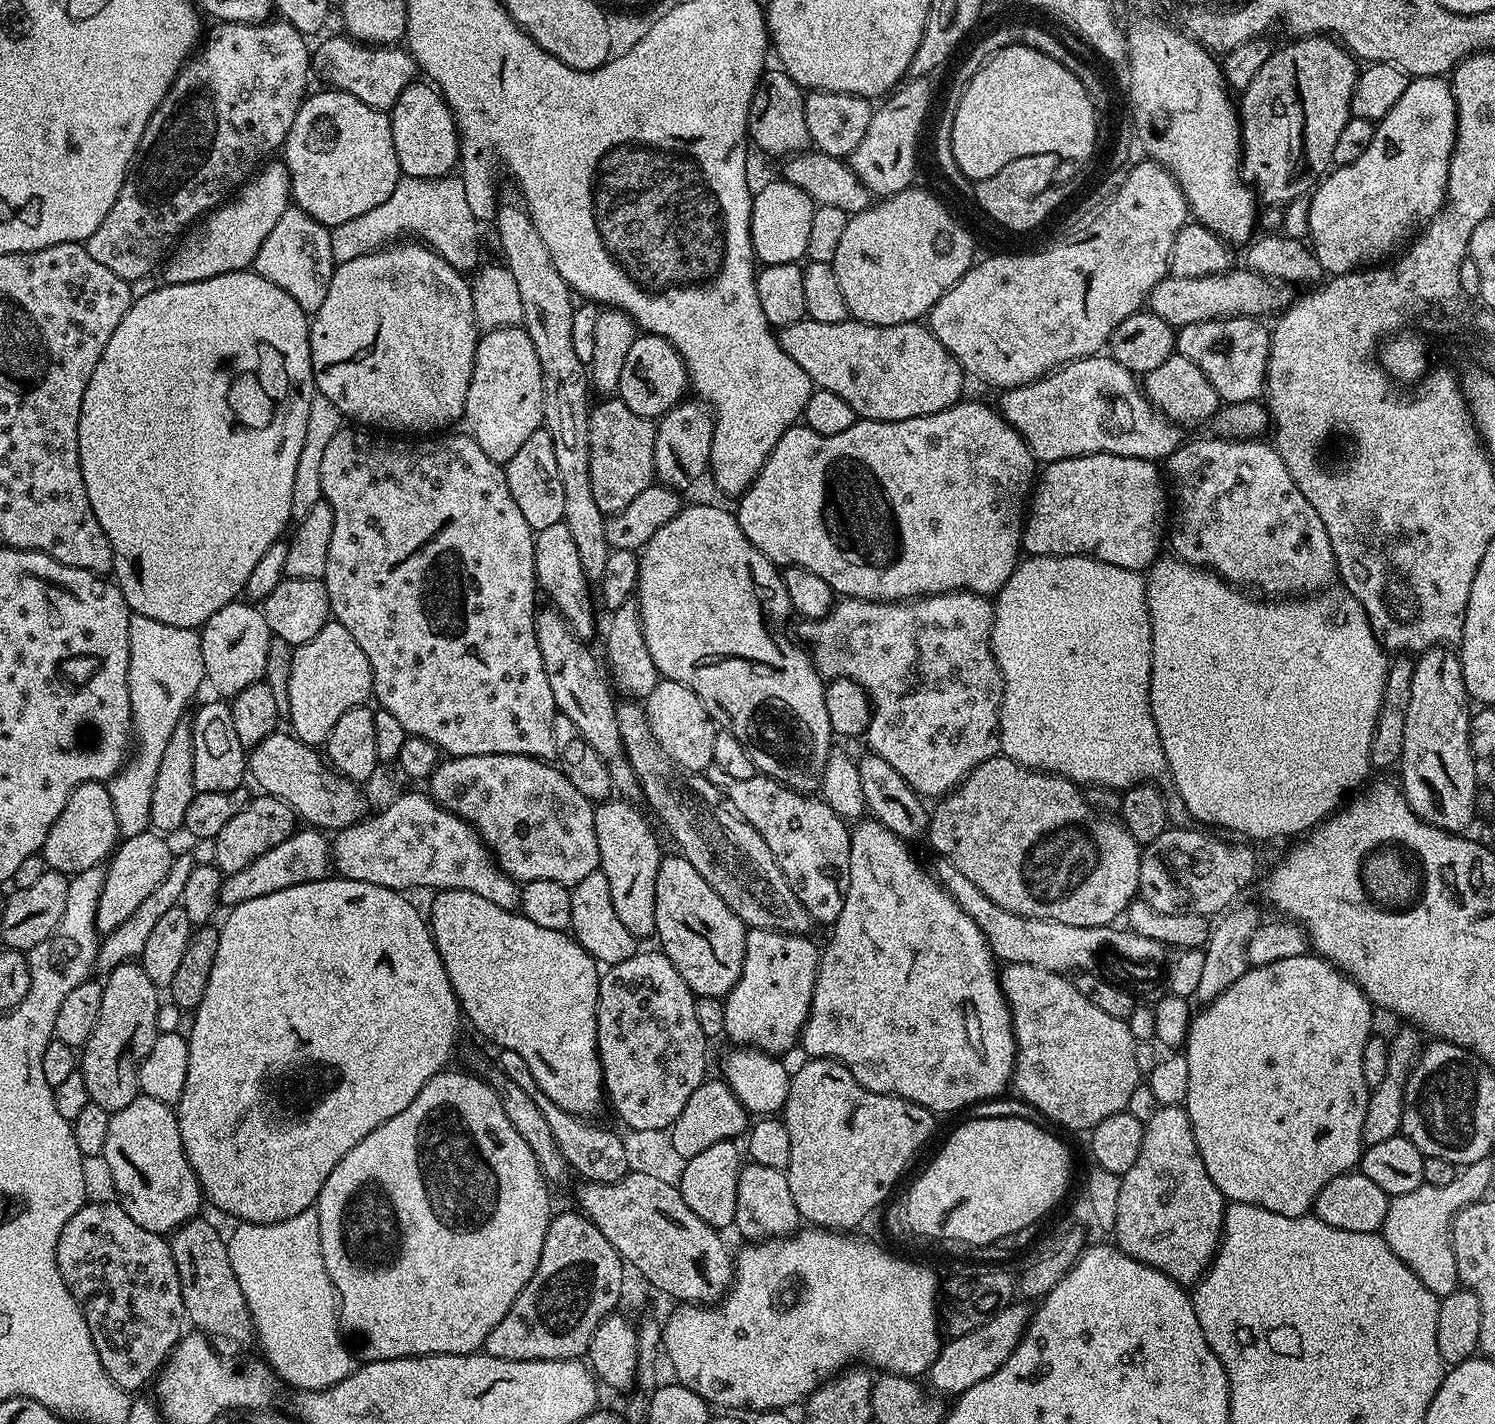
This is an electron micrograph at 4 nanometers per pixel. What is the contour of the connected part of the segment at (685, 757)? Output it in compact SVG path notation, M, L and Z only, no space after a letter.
M661 679L646 698L646 711L656 744L675 764L694 773L699 773L712 764L714 738L718 728L702 702L689 688L673 680Z

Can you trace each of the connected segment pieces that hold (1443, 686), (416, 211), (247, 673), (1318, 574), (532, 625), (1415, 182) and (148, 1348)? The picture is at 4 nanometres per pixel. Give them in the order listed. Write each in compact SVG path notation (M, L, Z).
M1451 647L1426 648L1415 657L1413 682L1406 724L1403 727L1401 756L1398 761L1402 791L1410 810L1428 824L1447 832L1463 833L1476 816L1476 767L1478 761L1468 749L1470 738L1470 697L1462 678L1459 655Z
M401 175L400 181L394 186L394 194L390 194L382 206L374 206L374 210L366 210L366 214L358 214L358 218L350 218L350 222L342 222L331 229L330 250L336 264L350 262L350 258L374 252L395 241L399 232L409 232L412 235L409 237L428 245L432 251L446 258L450 266L468 274L481 263L480 228L481 221L476 220L474 210L470 210L466 186L459 175L420 178Z
M233 602L222 606L199 629L200 649L207 683L217 697L237 696L246 686L263 680L266 670L266 650L270 650L273 634L263 611L252 602Z
M1207 435L1197 440L1185 439L1166 457L1166 480L1171 495L1172 492L1176 495L1176 513L1170 516L1170 544L1172 540L1176 551L1173 553L1187 564L1215 572L1229 584L1261 588L1264 591L1261 593L1272 598L1292 598L1331 585L1338 573L1330 534L1326 534L1318 510L1294 486L1294 478L1290 478L1290 470L1286 470L1286 462L1282 462L1275 447L1271 443L1263 444L1265 441L1260 438L1234 440Z
M344 426L341 427L338 434L334 434L334 438L330 438L330 443L326 446L326 451L322 457L322 498L328 503L332 511L334 530L330 530L330 546L326 554L326 570L322 579L326 586L326 594L330 594L331 619L337 624L346 626L346 630L350 630L350 635L354 637L354 642L358 642L358 646L362 646L362 654L366 654L366 658L370 658L374 700L380 703L377 705L383 711L394 714L394 718L398 718L398 722L402 722L404 731L409 737L417 736L420 739L426 739L439 749L441 753L448 756L518 754L519 756L533 756L539 760L551 761L556 755L554 722L558 713L556 703L554 702L554 693L550 691L550 682L546 678L546 666L542 666L542 650L538 650L538 638L536 637L536 614L538 611L538 603L536 604L538 581L536 578L536 563L534 562L536 537L531 526L526 522L526 518L522 518L522 510L518 510L518 502L514 502L514 494L510 494L507 471L488 457L486 450L482 450L482 446L478 446L478 442L472 435L444 435L448 434L436 434L431 438L392 438L396 440L387 440L384 437L387 435L384 434L373 434L371 431L361 430L356 426Z
M1439 76L1409 79L1402 98L1394 102L1394 110L1376 124L1376 133L1366 151L1354 162L1329 171L1311 193L1308 236L1312 252L1323 271L1343 274L1375 265L1383 261L1380 260L1383 256L1391 257L1397 249L1407 245L1424 225L1430 223L1444 207L1444 196L1448 193L1448 167L1455 141L1456 103L1451 83Z
M88 1202L78 1210L78 1214L74 1214L74 1218L70 1218L70 1222L66 1222L66 1226L62 1226L56 1261L62 1282L66 1282L70 1294L80 1301L84 1309L90 1338L94 1338L94 1350L98 1350L98 1358L106 1374L110 1374L113 1382L128 1393L139 1393L136 1391L163 1368L164 1361L186 1328L182 1286L178 1266L174 1266L171 1243L161 1233L142 1230L142 1226L138 1226L138 1222L134 1222L119 1203Z

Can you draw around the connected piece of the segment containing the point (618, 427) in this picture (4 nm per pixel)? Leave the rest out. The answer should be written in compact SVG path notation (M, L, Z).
M604 398L600 405L591 409L588 421L590 422L590 490L594 490L594 502L598 502L598 510L602 510L605 514L611 514L622 510L634 502L634 498L638 498L638 494L642 494L642 490L646 490L654 483L656 467L654 466L654 438L656 437L656 424L649 417L634 414L634 410L630 410L630 406L626 406L626 402L622 402L618 398Z

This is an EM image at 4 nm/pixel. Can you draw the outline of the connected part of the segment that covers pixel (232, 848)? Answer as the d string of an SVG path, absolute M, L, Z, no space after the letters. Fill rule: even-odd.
M267 794L253 795L248 805L238 810L238 814L234 814L234 818L230 818L230 822L226 822L216 835L214 863L224 874L242 870L242 866L250 866L254 858L266 854L266 850L274 850L278 842L286 842L286 838L290 838L297 828L298 817L289 804Z

